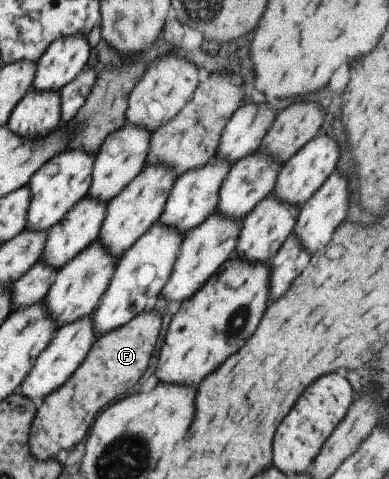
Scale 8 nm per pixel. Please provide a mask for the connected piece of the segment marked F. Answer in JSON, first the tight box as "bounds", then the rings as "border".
{"bounds":[28,308,160,461],"border":[[[147,308],[119,328],[97,336],[81,364],[60,387],[45,395],[36,409],[28,434],[30,454],[42,461],[55,457],[59,450],[72,450],[81,442],[101,408],[121,398],[141,378],[157,344],[159,330],[160,314]]]}

